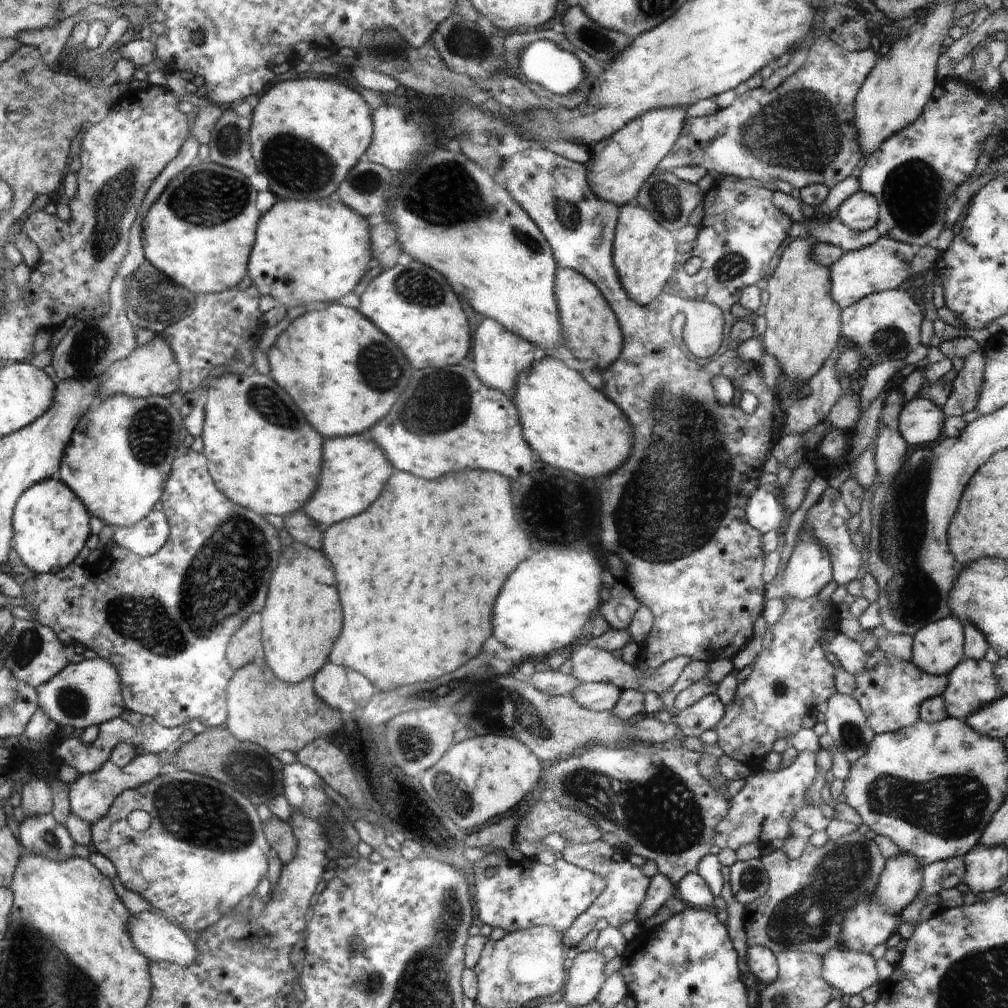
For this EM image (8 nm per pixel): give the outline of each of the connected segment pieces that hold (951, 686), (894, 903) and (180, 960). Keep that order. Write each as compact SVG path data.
M963 658L950 672L942 694L948 716L966 720L1003 694L994 674L995 665L985 659Z
M898 853L887 860L887 866L883 868L882 878L879 879L875 888L875 896L879 903L882 903L888 910L900 914L903 908L912 904L918 896L923 885L923 869L917 858L910 853Z
M142 911L130 920L132 942L151 962L176 963L180 966L195 962L198 958L196 944L192 944L186 934L166 922L164 916L150 911Z

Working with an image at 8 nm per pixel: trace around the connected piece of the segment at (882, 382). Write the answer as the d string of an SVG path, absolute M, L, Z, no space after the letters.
M886 361L885 363L865 365L865 381L861 392L859 392L862 409L870 406L873 400L876 400L882 392L885 392L886 382L888 382L894 374L900 374L900 369L897 368L899 363L896 362L897 361Z

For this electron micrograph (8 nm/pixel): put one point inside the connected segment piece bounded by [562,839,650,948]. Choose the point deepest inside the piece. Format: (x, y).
(626, 887)

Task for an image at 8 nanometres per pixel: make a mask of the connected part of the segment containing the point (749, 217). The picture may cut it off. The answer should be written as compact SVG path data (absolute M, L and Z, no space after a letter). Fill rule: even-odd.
M716 179L715 186L704 197L704 219L699 224L699 231L692 250L681 255L677 265L675 283L684 290L691 299L704 298L716 304L722 310L726 323L726 340L737 319L730 309L738 303L743 291L768 274L768 264L774 252L788 238L788 230L792 226L791 217L782 212L772 202L773 192L753 186L746 180ZM698 256L702 258L702 268L695 275L684 272L686 258Z

